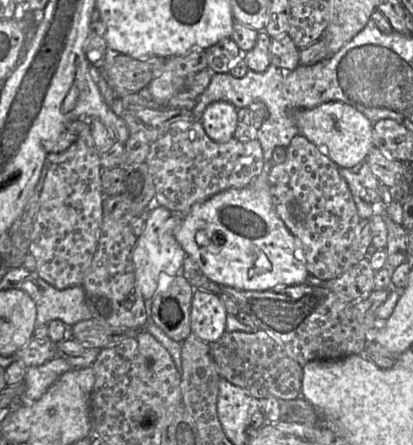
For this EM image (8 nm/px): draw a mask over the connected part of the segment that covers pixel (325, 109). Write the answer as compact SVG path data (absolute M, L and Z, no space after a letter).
M331 101L312 109L297 109L293 111L293 119L300 133L339 168L353 168L361 165L374 146L373 123L359 110L344 102Z

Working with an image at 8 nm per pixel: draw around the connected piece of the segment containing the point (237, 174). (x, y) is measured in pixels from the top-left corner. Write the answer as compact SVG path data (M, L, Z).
M200 121L172 123L159 139L150 143L145 162L153 178L158 205L180 215L188 214L195 204L222 191L248 185L264 165L258 139L240 142L232 137L228 142L217 143L208 137Z

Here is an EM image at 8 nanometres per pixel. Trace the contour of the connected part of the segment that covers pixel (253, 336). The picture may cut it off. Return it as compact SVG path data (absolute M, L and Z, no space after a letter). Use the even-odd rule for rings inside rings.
M226 331L219 340L209 345L220 377L248 391L254 398L295 400L301 397L303 367L291 359L265 331Z

